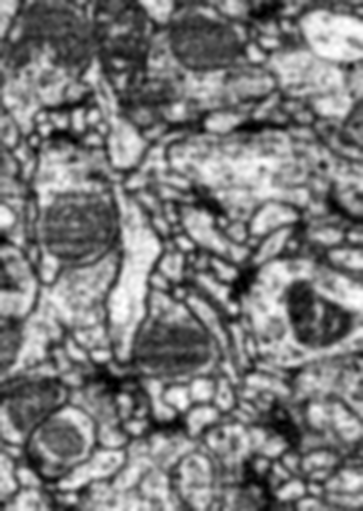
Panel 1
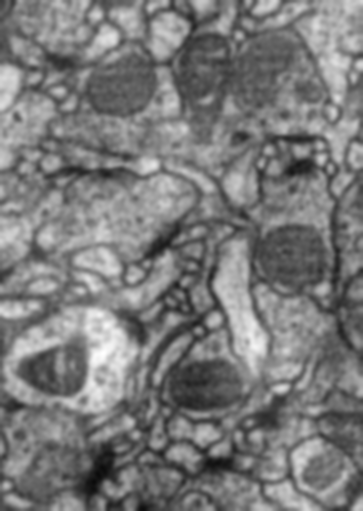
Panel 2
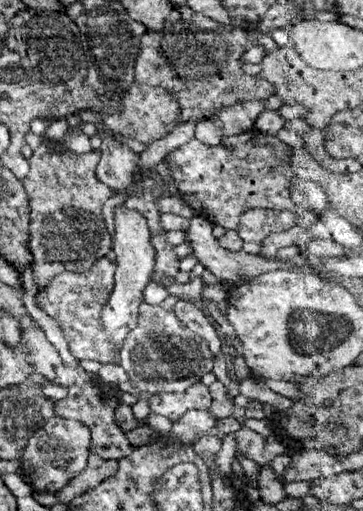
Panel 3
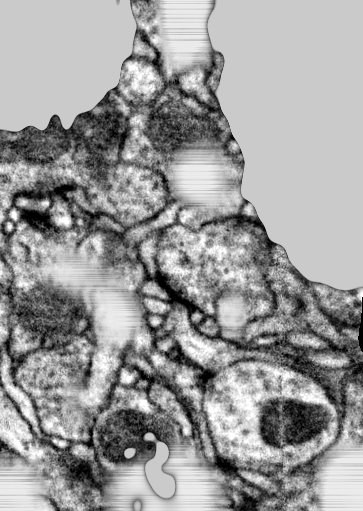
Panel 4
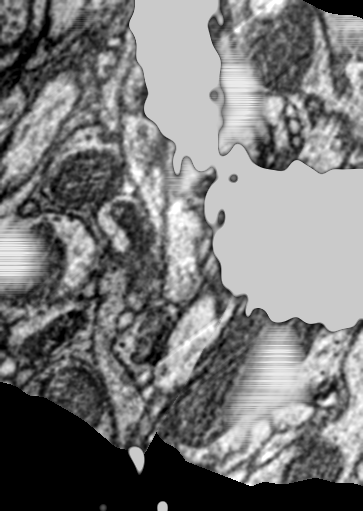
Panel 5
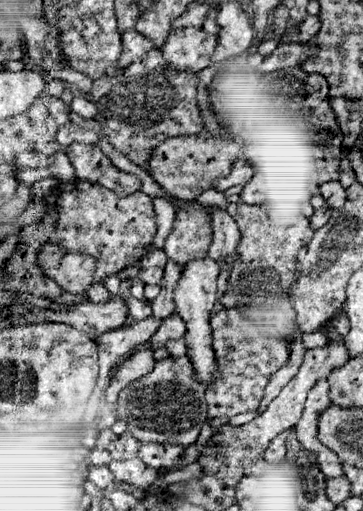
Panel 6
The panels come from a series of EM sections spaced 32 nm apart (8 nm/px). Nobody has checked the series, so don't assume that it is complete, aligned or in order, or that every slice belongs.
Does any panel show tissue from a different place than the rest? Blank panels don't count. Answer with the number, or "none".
5

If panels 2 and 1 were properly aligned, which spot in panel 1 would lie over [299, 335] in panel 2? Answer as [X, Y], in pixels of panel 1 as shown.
[78, 304]

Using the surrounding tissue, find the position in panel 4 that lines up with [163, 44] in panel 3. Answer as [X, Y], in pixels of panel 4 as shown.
[151, 126]

